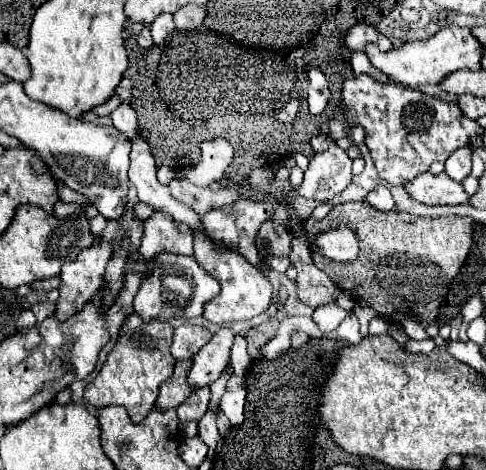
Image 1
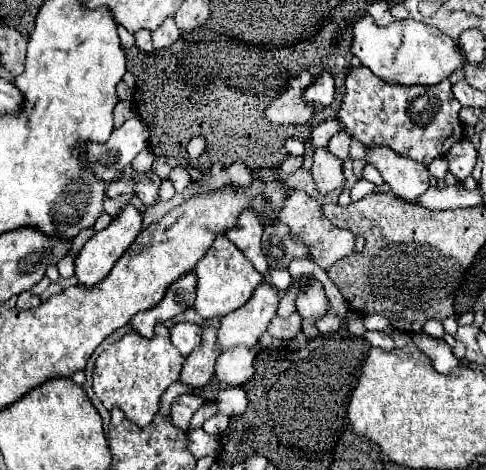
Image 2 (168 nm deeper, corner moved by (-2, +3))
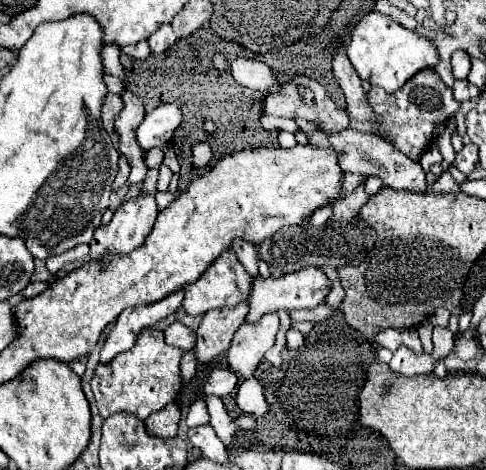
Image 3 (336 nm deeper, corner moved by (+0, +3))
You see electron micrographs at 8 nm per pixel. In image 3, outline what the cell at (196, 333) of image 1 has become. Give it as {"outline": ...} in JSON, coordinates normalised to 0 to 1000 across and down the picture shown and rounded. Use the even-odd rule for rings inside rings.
{"outline":[[[374,685],[350,689],[342,698],[337,715],[342,715],[342,732],[362,736],[362,740],[370,740],[379,749],[391,749],[399,740],[399,732],[403,732],[403,706],[395,698],[379,694]]]}

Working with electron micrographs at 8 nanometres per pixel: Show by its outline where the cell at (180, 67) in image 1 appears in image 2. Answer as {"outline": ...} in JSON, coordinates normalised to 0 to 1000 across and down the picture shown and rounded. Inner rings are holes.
{"outline":[[[420,51],[395,68],[374,68],[362,94],[329,111],[292,115],[280,98],[263,102],[259,145],[280,162],[280,238],[288,251],[305,255],[313,277],[309,319],[321,332],[387,336],[387,298],[399,289],[424,289],[424,323],[391,349],[416,370],[428,370],[440,345],[469,357],[486,340],[502,340],[506,353],[535,357],[568,349],[564,340],[580,340],[588,332],[580,306],[588,285],[580,268],[564,268],[547,251],[543,234],[551,217],[568,209],[584,191],[584,179],[617,149],[638,149],[646,162],[663,149],[675,149],[687,162],[695,149],[716,149],[724,115],[704,115],[716,111],[716,102],[720,98],[675,106],[675,68],[650,77],[650,102],[638,102],[634,94],[527,102],[527,94],[494,94],[494,85],[477,77],[449,77]]]}

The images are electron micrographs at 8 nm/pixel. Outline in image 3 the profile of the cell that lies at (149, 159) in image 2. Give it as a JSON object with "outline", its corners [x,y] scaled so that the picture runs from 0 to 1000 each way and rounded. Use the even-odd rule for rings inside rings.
{"outline":[[[309,357],[305,370],[300,370],[300,383],[296,383],[296,400],[292,400],[300,409],[300,417],[284,417],[284,421],[251,430],[243,438],[243,447],[235,451],[230,468],[218,481],[198,485],[198,494],[189,502],[189,515],[185,515],[185,557],[210,557],[226,540],[239,540],[239,545],[267,540],[276,528],[284,528],[300,511],[300,502],[313,494],[317,468],[325,460],[325,443],[321,443],[321,430],[317,430],[321,383],[325,383],[325,357]],[[210,515],[218,515],[218,523]]]}

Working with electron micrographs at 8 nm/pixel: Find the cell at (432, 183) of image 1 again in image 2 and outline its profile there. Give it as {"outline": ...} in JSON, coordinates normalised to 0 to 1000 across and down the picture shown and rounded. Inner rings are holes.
{"outline":[[[757,311],[753,332],[753,345],[782,366],[802,404],[840,430],[868,417],[868,409],[877,409],[885,396],[872,349],[831,336],[807,323],[798,311]]]}

